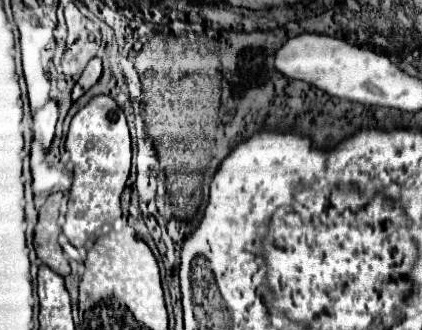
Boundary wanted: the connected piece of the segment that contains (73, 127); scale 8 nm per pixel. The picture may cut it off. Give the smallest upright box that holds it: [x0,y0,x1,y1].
[63,95,131,247]

